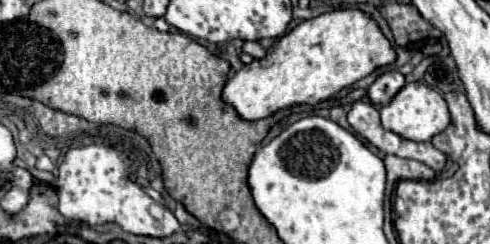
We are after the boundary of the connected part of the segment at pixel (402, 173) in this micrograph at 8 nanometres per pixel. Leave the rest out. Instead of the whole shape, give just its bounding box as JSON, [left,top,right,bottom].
[384,155,436,191]

